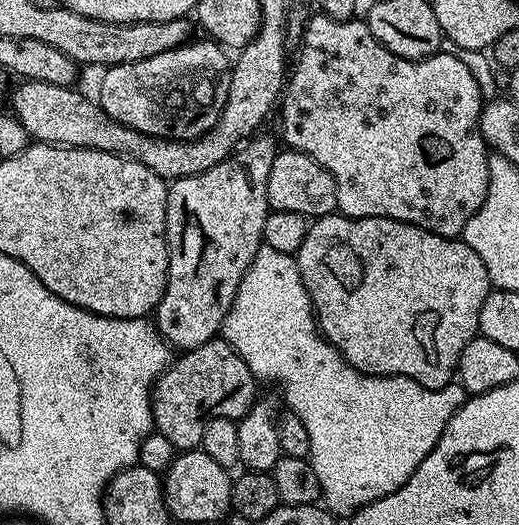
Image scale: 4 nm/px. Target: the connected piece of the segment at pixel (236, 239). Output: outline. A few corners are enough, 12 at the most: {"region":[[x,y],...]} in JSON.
{"region":[[273,138],[170,182],[176,350],[216,340],[263,244]]}

